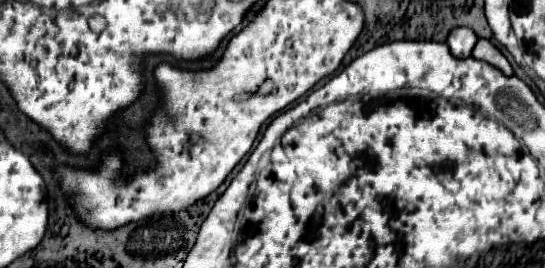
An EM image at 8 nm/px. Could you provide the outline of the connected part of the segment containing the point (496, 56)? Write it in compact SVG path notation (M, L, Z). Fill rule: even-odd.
M478 40L478 44L476 44L472 56L474 56L476 60L482 60L482 62L492 64L494 68L498 68L498 70L500 70L502 74L506 74L506 76L512 76L512 74L514 74L510 62L506 60L506 56L504 56L490 40Z

